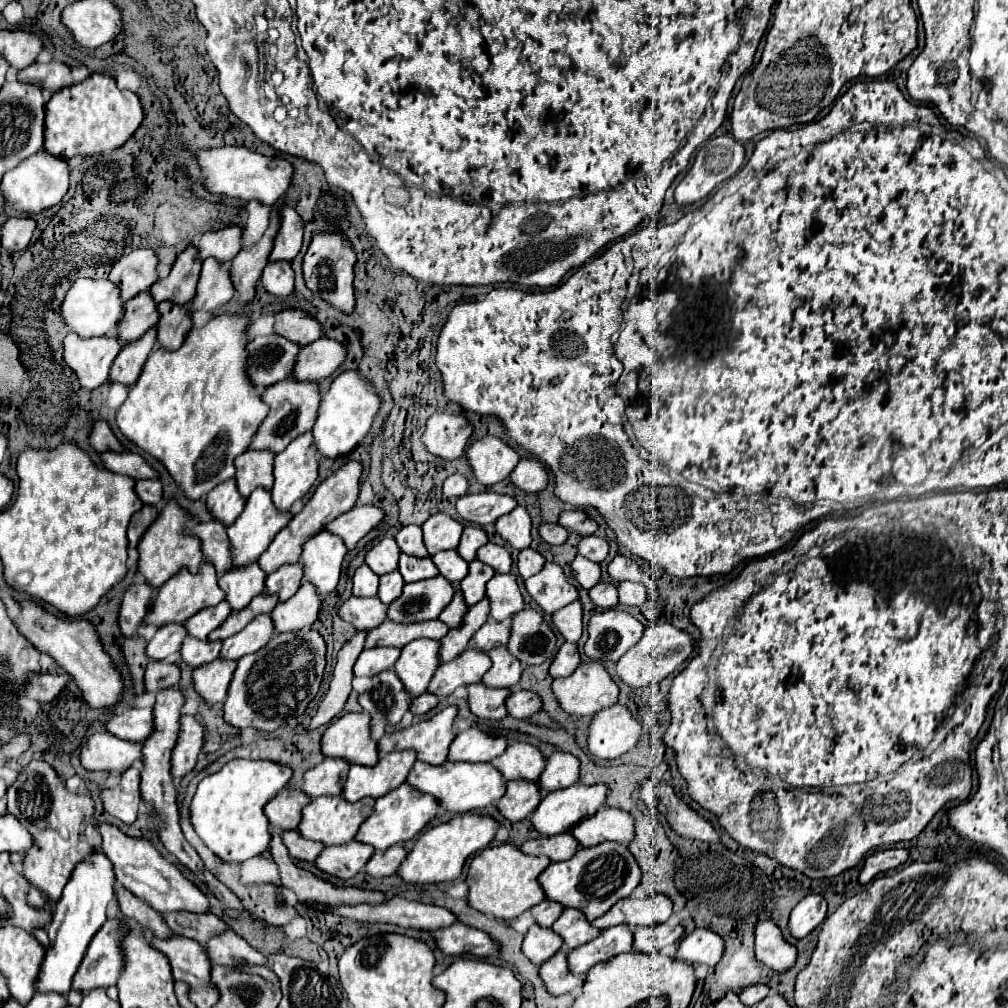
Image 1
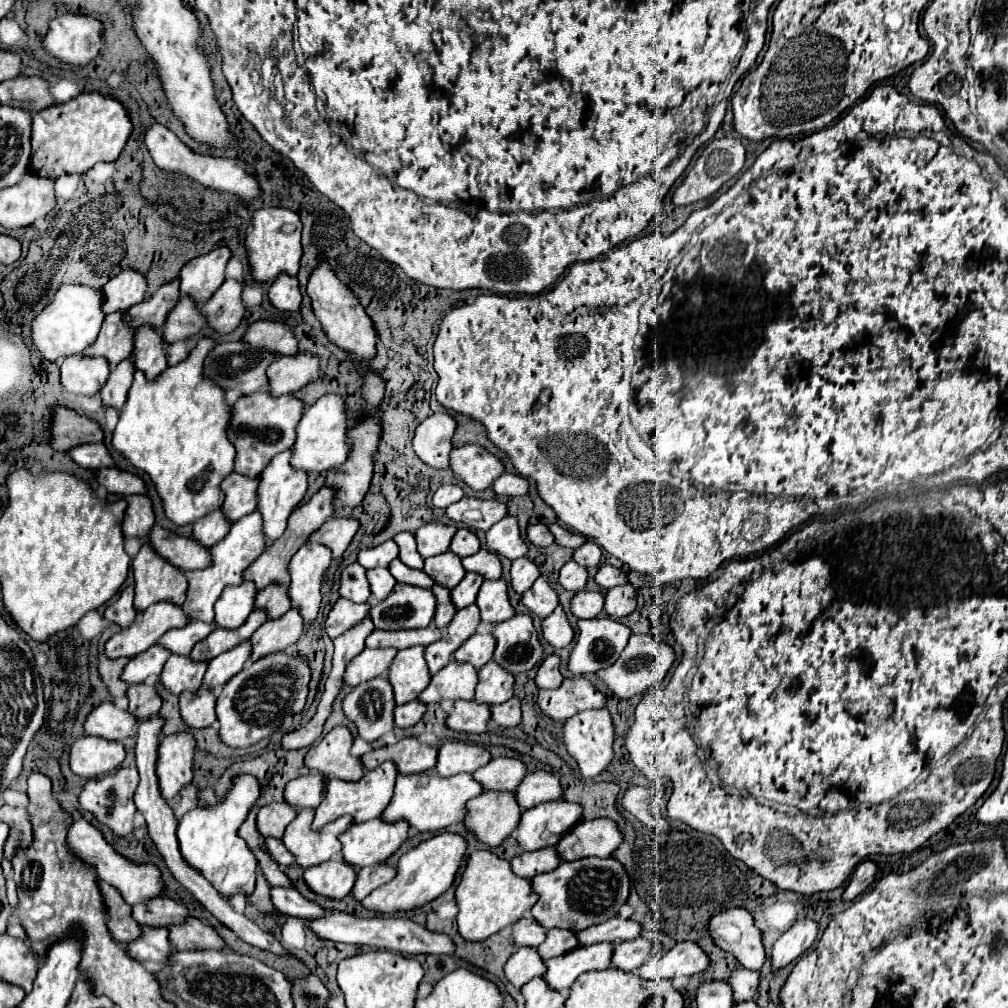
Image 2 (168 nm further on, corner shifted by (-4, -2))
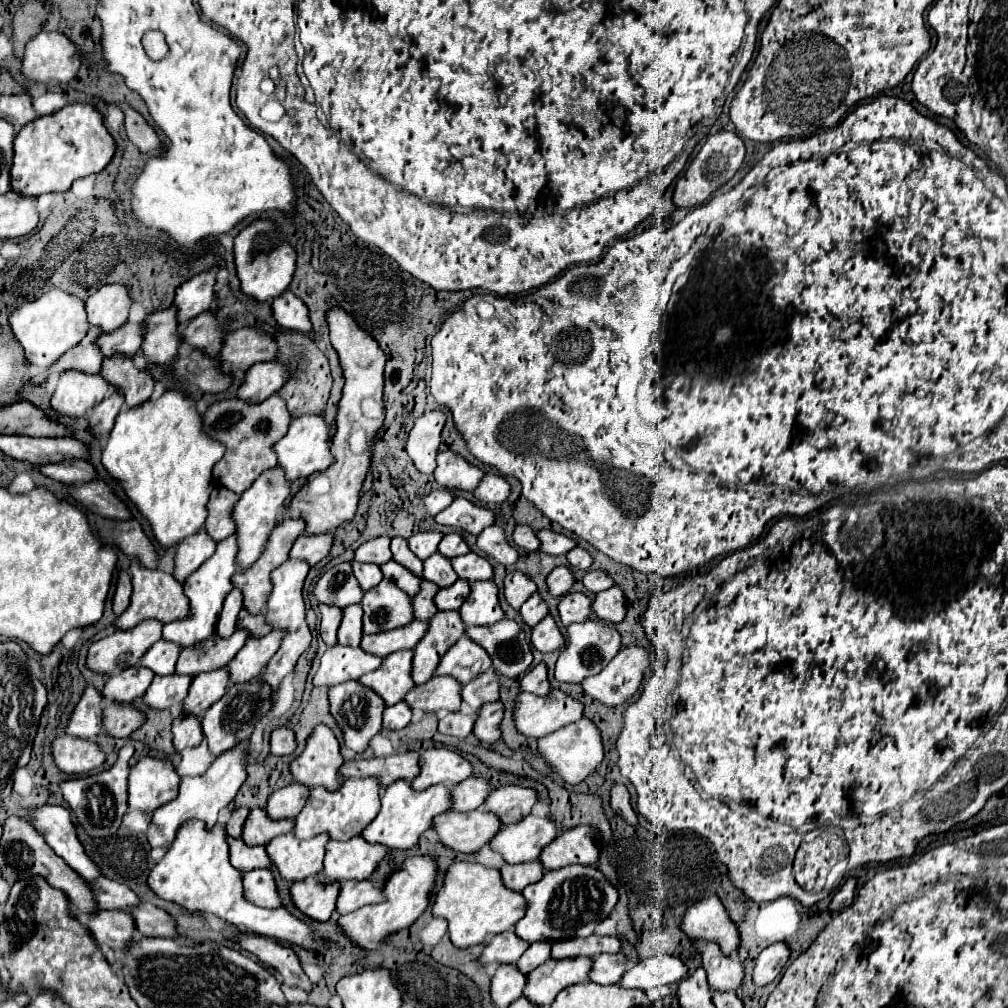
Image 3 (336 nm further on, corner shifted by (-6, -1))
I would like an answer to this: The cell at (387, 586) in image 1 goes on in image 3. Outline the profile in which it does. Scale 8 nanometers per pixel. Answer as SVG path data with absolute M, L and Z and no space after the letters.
M352 561L352 567L354 567L354 575L356 575L356 579L364 591L376 587L376 583L380 583L384 579L378 565L366 565L366 563Z

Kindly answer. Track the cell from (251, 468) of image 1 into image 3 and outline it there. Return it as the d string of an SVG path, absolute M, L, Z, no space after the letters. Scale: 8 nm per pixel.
M222 485L214 487L208 501L208 519L206 519L206 531L208 535L212 535L212 539L222 541L228 535L236 533L236 523L232 517L234 505L238 503L236 499L240 499L238 493L232 493Z

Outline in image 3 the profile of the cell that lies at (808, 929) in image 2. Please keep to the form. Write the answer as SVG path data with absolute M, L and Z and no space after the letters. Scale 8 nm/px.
M782 941L778 943L772 943L768 945L756 959L756 965L754 965L754 985L762 987L762 985L768 985L772 983L778 973L784 969L786 961L790 959L790 947Z

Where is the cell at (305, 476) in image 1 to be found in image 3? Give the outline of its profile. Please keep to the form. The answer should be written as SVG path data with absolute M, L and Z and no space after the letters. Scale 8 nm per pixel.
M280 465L264 471L252 483L252 487L240 495L240 501L234 507L234 519L236 519L236 535L238 535L238 543L240 543L238 559L240 559L242 567L250 567L260 557L260 553L264 553L272 529L282 519L288 499L290 499L290 481L286 479L284 469Z

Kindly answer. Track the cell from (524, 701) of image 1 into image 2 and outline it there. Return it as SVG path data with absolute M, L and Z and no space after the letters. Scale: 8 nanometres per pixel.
M514 696L504 704L496 704L490 708L492 722L498 728L514 728L520 724L520 700Z

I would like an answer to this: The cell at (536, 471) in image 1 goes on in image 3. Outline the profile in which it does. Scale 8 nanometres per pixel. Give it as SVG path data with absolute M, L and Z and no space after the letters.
M486 473L480 487L474 489L474 497L482 503L502 503L510 495L510 483L502 475Z

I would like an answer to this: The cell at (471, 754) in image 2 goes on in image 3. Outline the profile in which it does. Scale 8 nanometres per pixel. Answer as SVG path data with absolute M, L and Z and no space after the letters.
M432 747L420 755L420 775L412 779L412 787L428 789L436 783L456 785L474 775L474 765L458 751L448 747Z

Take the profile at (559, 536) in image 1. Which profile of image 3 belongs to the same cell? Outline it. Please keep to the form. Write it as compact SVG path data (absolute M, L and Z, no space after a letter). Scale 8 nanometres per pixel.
M518 525L514 529L514 543L528 549L528 551L540 549L540 539L536 537L536 531L530 525Z

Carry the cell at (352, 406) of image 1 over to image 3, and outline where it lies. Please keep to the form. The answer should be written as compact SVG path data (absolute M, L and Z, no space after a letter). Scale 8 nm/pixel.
M302 415L292 419L288 433L284 435L284 439L280 439L280 443L276 443L278 463L284 467L286 479L306 479L312 473L328 469L334 463L330 453L330 439L330 429L322 415Z

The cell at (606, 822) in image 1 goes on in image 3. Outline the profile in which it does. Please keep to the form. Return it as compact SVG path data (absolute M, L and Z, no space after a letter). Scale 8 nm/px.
M578 825L574 829L562 831L548 847L544 847L540 861L542 865L552 871L572 863L578 865L594 865L598 863L598 843L596 843L598 829L590 825Z

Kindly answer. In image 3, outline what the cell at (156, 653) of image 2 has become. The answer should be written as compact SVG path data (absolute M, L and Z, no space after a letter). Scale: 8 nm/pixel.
M128 667L108 679L102 697L114 699L118 703L130 703L146 693L152 677L154 673L148 671L148 667Z

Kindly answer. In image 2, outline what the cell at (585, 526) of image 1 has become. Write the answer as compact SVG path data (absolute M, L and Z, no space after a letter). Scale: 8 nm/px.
M550 524L548 526L552 536L554 536L554 542L558 546L564 546L564 548L578 548L582 542L586 542L586 538L582 534L576 534L576 532L570 532L566 528L562 528L560 524Z

